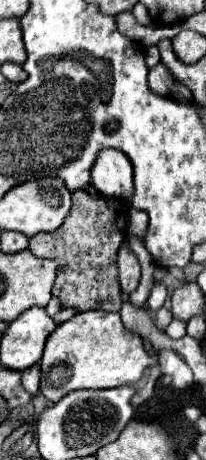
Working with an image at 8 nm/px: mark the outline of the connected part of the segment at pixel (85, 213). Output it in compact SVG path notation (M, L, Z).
M84 189L74 191L72 211L60 229L54 233L36 233L30 237L30 251L36 257L54 257L58 267L58 277L52 295L60 305L72 307L76 311L120 311L120 281L116 269L116 255L126 239L126 233L118 227L118 211L110 205L106 197L92 197Z

